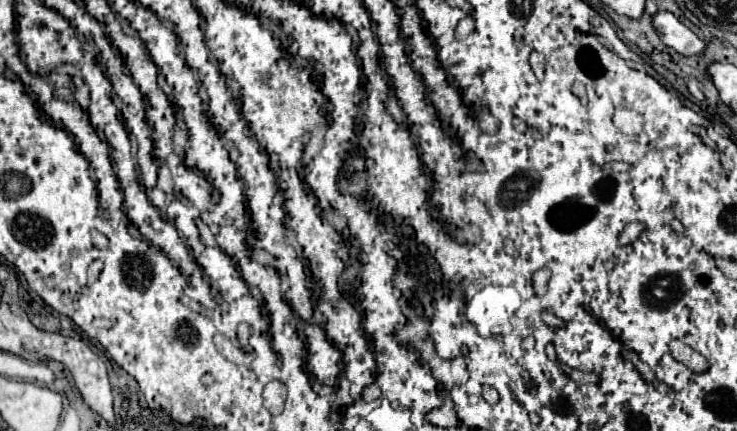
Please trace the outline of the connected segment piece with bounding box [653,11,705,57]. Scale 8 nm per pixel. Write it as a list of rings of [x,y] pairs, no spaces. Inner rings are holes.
[[[657,11],[653,15],[653,27],[657,29],[661,41],[675,49],[677,53],[691,57],[691,55],[701,55],[705,49],[705,41],[699,39],[691,29],[687,29],[673,13],[669,11]]]

